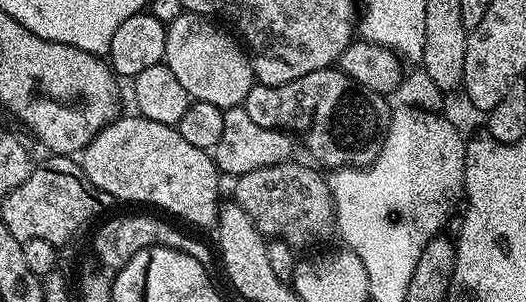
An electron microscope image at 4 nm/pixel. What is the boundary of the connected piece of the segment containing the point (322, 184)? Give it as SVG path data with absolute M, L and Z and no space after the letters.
M291 159L272 167L260 167L233 182L233 200L248 211L259 233L267 239L286 241L291 247L314 245L336 229L334 200L327 178L296 162Z

